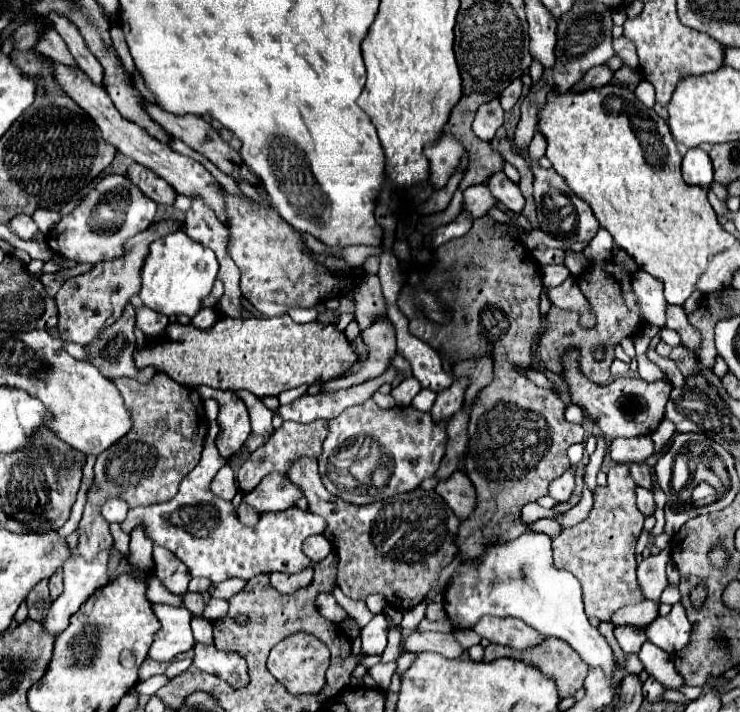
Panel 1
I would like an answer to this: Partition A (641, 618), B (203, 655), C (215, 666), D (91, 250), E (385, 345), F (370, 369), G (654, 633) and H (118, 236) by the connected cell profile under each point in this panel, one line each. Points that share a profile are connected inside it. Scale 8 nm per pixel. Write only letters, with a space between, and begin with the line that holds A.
A
B C
D H
E F
G

